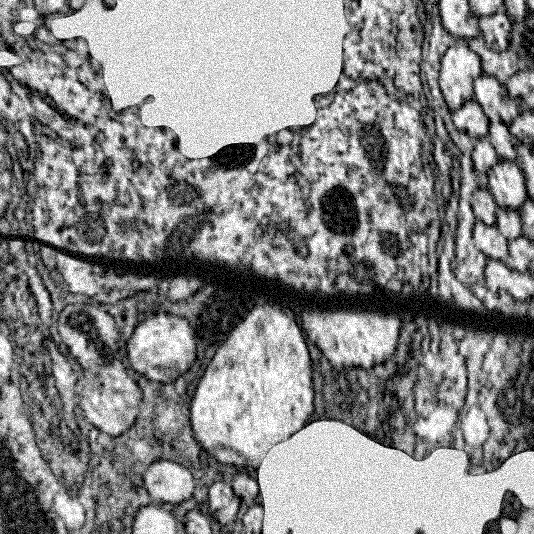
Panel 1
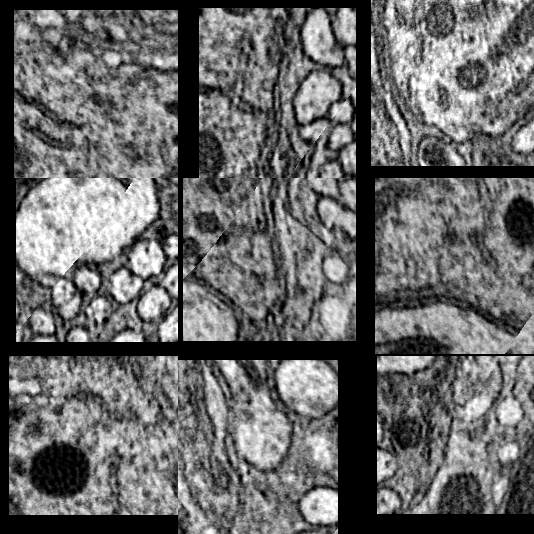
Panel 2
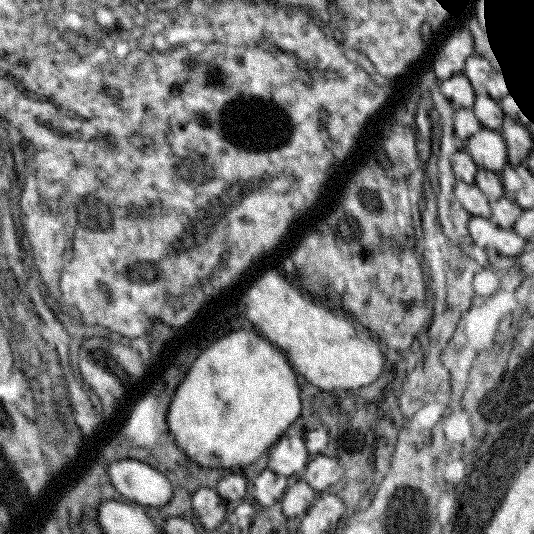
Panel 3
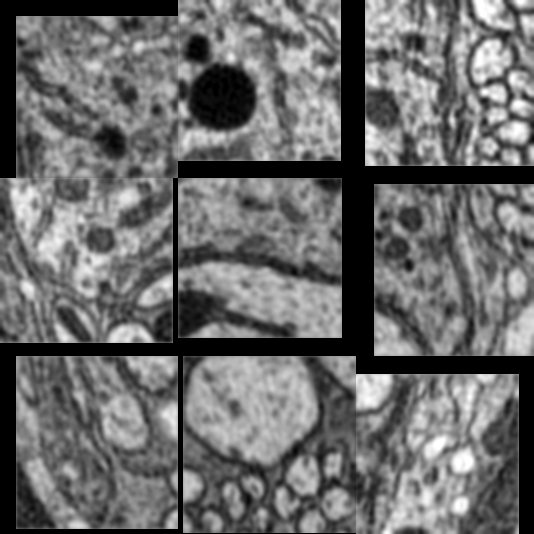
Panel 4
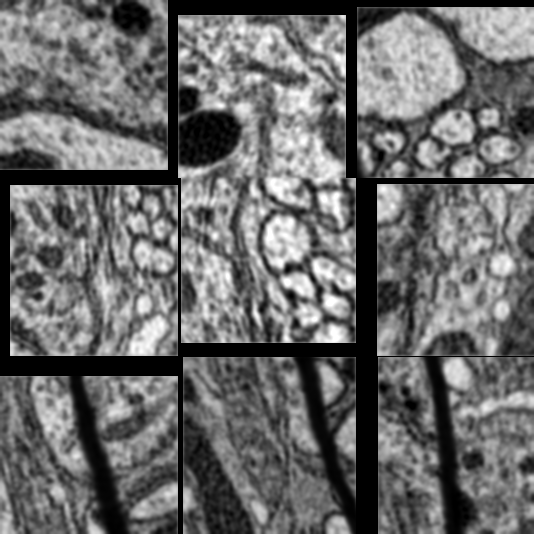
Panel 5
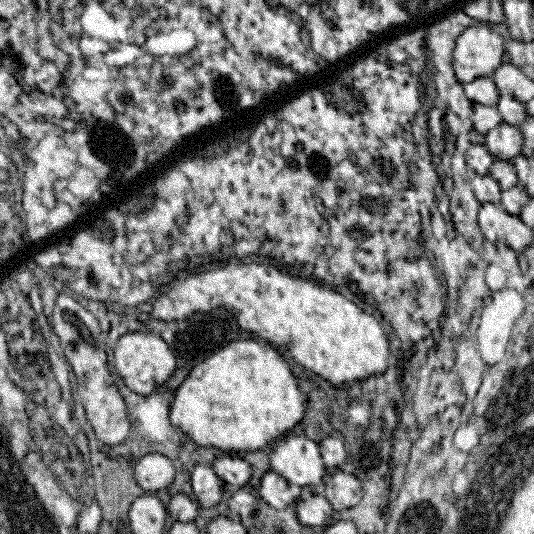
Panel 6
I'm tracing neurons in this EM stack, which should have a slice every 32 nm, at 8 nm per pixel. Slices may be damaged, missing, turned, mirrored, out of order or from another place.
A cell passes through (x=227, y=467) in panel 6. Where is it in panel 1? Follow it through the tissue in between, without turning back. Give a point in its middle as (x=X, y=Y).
(x=245, y=487)

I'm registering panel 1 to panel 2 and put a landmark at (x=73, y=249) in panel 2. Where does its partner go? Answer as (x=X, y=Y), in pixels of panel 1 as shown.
(x=251, y=418)

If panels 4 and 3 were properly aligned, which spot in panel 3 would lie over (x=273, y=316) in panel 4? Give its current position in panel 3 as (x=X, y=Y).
(x=278, y=335)

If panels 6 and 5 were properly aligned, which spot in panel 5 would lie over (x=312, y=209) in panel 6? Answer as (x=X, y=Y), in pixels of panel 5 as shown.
(x=118, y=60)

